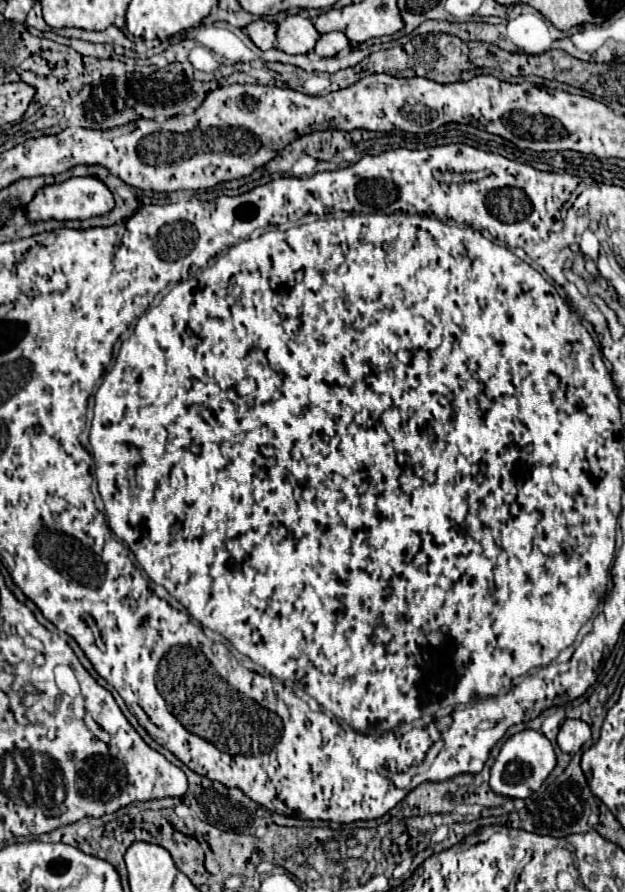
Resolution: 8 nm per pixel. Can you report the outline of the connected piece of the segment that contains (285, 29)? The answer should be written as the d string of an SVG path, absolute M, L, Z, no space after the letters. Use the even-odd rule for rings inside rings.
M294 14L278 22L276 48L286 54L306 54L314 48L318 38L320 34L312 26L312 22L308 18L302 18L300 14Z

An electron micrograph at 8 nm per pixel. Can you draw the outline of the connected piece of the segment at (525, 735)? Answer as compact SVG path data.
M522 730L510 736L504 742L500 754L496 756L496 762L490 772L490 788L496 794L508 798L528 798L542 786L542 782L548 778L554 766L556 766L556 754L550 740L536 730Z

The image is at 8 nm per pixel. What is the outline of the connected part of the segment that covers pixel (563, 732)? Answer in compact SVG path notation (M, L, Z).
M566 720L558 732L558 746L566 754L576 754L592 738L590 726L582 720Z

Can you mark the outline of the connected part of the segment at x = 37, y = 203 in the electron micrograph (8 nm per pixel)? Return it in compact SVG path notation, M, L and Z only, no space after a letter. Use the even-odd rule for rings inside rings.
M68 178L62 184L44 186L34 194L34 198L26 204L24 214L28 222L46 222L46 220L86 220L94 216L104 216L114 210L114 196L110 188L100 178Z

